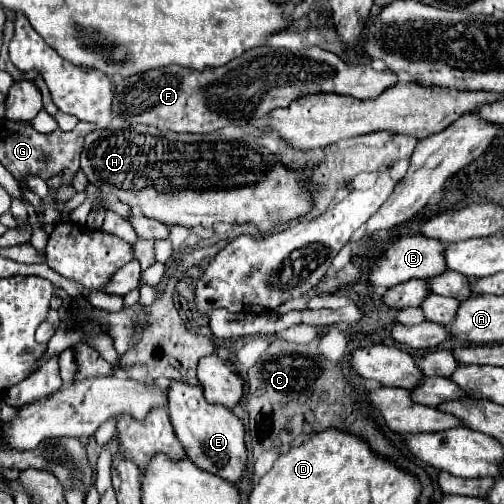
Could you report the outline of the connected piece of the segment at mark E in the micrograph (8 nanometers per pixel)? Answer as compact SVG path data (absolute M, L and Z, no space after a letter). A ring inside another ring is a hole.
M171 381L167 393L169 417L175 429L179 443L185 449L185 455L203 471L219 475L229 483L235 483L245 467L247 467L247 449L245 449L245 429L239 417L233 415L231 409L225 405L207 403L203 397L201 387L191 387L183 381Z

